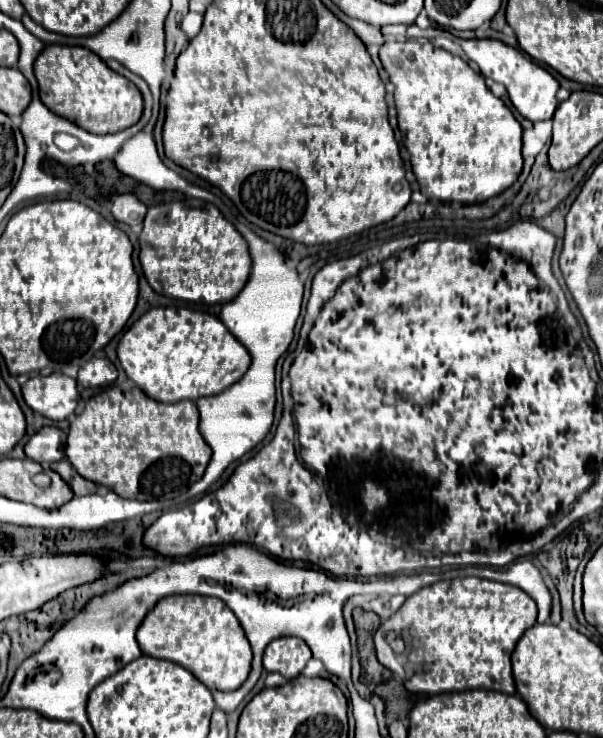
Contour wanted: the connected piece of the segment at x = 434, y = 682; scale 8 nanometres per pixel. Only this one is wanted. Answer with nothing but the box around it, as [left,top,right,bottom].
[374,576,536,694]

